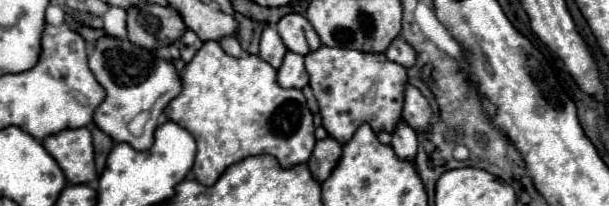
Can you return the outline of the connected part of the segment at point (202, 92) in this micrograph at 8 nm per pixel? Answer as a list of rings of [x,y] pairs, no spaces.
[[[207,41],[199,53],[187,63],[185,73],[181,75],[183,91],[165,107],[165,115],[183,125],[197,143],[197,157],[193,165],[193,173],[199,183],[213,185],[219,175],[233,163],[249,157],[249,155],[261,155],[271,153],[279,159],[283,167],[293,167],[299,163],[305,163],[313,151],[315,145],[315,127],[313,127],[313,115],[307,107],[305,95],[301,89],[283,89],[277,83],[277,71],[265,63],[259,55],[243,55],[243,57],[231,57],[227,55],[217,41]]]

